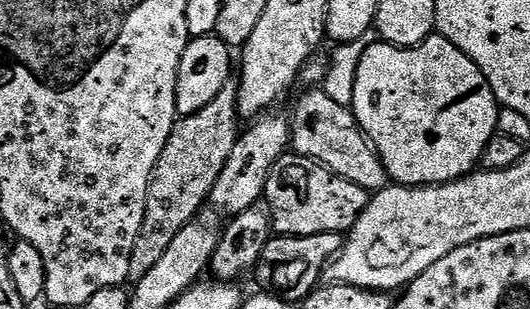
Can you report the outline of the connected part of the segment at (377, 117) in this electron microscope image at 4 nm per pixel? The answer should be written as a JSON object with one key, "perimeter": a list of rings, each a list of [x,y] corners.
{"perimeter":[[[439,34],[427,36],[421,44],[413,48],[399,48],[383,42],[371,44],[366,54],[362,54],[362,62],[358,66],[358,78],[354,82],[354,102],[351,109],[356,116],[356,121],[360,123],[360,128],[368,137],[368,143],[375,148],[382,166],[388,171],[389,181],[414,188],[422,188],[425,184],[449,184],[477,171],[487,143],[498,132],[498,118],[502,114],[500,105],[496,103],[494,90],[490,90],[490,82],[486,82],[486,74],[482,74],[482,70],[478,70],[478,66],[474,66],[474,62],[470,62],[470,58],[462,54],[458,46],[454,46],[454,42]]]}

